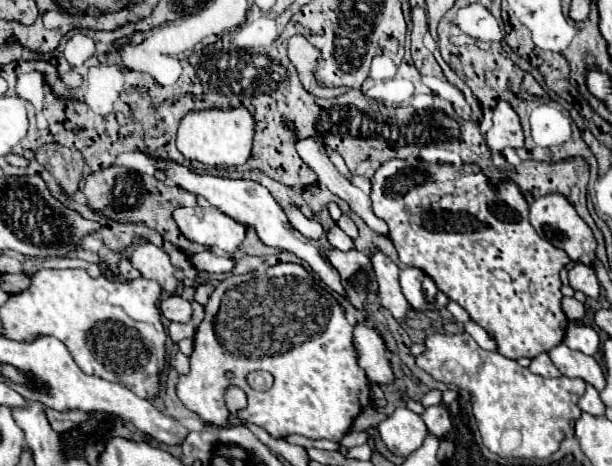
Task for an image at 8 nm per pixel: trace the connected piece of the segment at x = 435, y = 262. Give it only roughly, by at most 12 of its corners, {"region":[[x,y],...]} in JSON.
{"region":[[390,159],[374,213],[508,359],[562,343],[570,259],[512,181]]}

